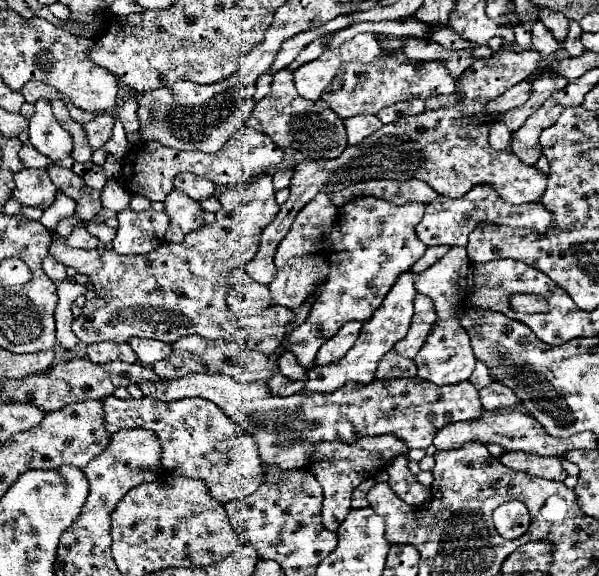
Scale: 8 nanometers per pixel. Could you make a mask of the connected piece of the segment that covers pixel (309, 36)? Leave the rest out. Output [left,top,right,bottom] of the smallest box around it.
[270,29,322,75]

